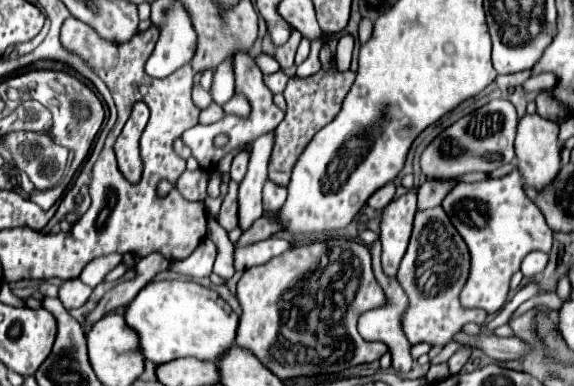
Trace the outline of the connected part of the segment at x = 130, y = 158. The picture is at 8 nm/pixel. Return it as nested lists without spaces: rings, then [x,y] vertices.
[[[136,102],[132,108],[132,114],[114,146],[118,166],[130,182],[138,182],[140,174],[142,174],[138,140],[140,140],[142,130],[146,128],[146,122],[148,122],[148,106],[144,102]]]

